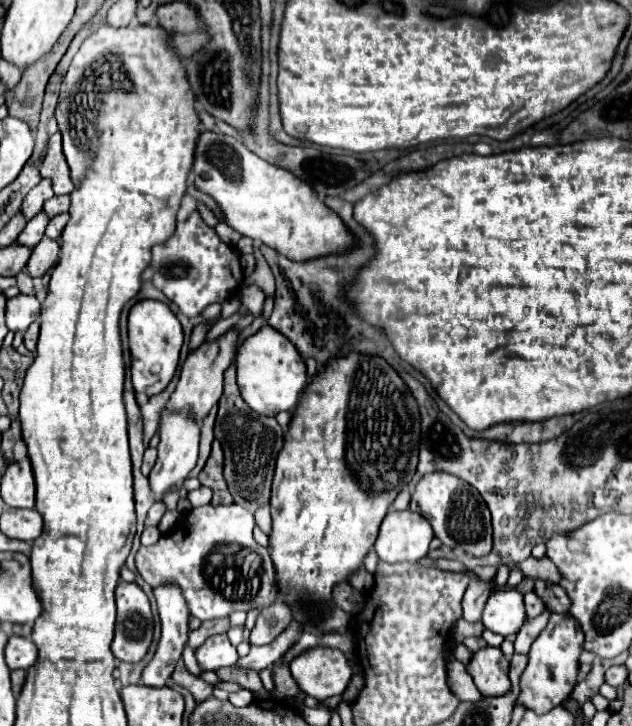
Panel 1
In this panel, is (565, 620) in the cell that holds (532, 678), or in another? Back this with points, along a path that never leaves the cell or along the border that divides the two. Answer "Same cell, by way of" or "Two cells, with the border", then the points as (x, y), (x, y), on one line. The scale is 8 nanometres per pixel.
Same cell, by way of (534, 659), (551, 646)

